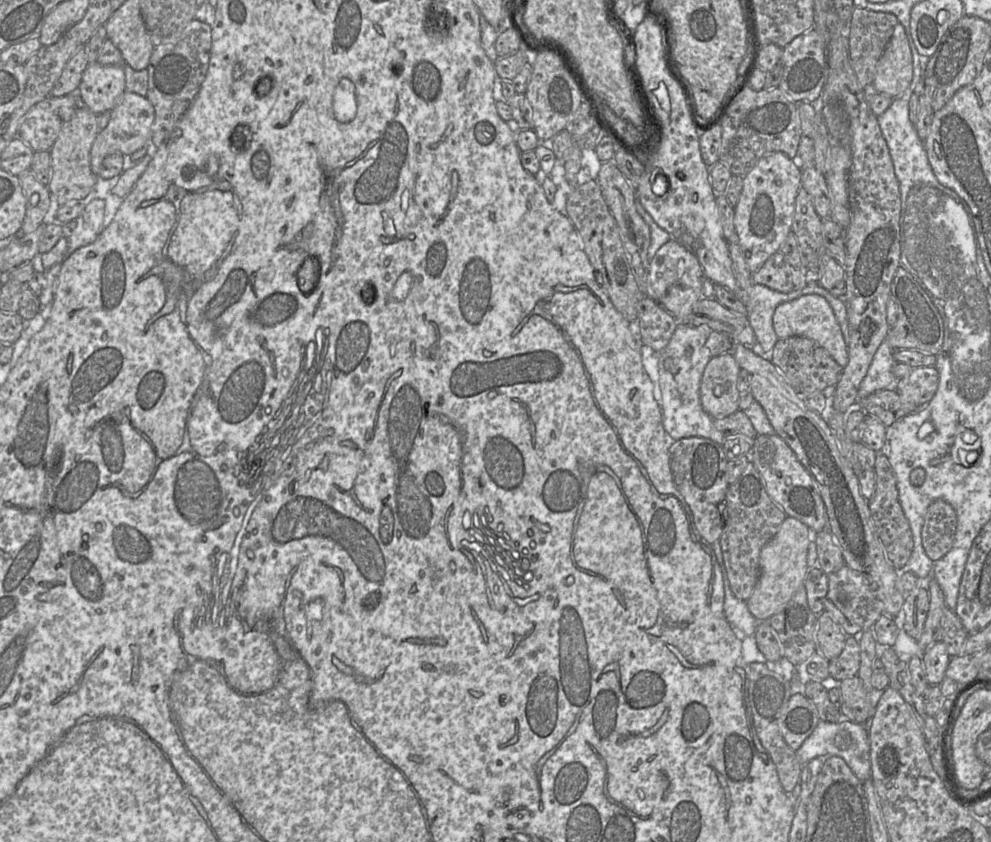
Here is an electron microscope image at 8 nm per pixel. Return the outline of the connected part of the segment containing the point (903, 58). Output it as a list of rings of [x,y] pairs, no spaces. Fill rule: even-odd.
[[[898,23],[877,63],[871,88],[894,98],[908,88],[912,76],[912,53],[905,29]]]

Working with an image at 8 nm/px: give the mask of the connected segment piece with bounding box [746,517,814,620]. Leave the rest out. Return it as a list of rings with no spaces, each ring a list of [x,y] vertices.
[[[787,517],[775,536],[760,552],[760,576],[758,582],[746,601],[750,613],[757,620],[768,620],[779,612],[803,586],[807,571],[808,546],[814,541],[810,528],[798,519]]]

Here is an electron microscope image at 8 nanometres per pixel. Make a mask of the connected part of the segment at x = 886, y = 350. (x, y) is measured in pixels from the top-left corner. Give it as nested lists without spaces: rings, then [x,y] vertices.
[[[883,341],[875,352],[868,371],[862,380],[857,399],[864,399],[870,394],[890,388],[896,382],[892,368],[896,363],[893,358],[893,349],[888,342]]]

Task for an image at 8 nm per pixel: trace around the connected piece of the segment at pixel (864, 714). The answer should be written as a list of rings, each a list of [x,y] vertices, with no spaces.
[[[857,676],[835,681],[835,687],[840,690],[840,710],[844,718],[868,728],[868,722],[875,713],[882,691],[867,691]]]

